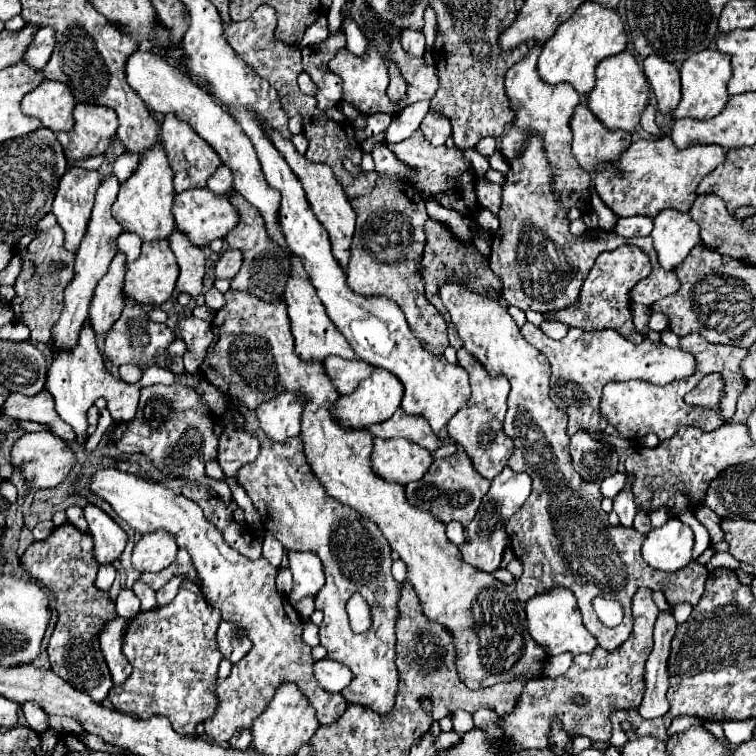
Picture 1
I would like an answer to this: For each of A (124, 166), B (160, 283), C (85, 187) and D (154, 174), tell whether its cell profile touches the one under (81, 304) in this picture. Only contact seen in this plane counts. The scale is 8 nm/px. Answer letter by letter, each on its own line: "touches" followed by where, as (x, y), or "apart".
A: touches (116, 179)
B: apart
C: touches (89, 217)
D: touches (111, 207)

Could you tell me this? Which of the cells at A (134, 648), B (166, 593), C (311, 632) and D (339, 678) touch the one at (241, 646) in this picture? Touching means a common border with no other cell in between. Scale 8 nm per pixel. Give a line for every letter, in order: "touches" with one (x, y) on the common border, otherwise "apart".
A: touches (216, 640)
B: apart
C: apart
D: apart

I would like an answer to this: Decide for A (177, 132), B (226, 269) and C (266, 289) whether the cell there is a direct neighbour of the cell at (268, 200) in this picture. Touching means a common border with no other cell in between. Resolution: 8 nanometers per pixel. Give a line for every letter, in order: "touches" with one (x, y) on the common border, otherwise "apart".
A: touches (197, 134)
B: apart
C: touches (262, 217)

